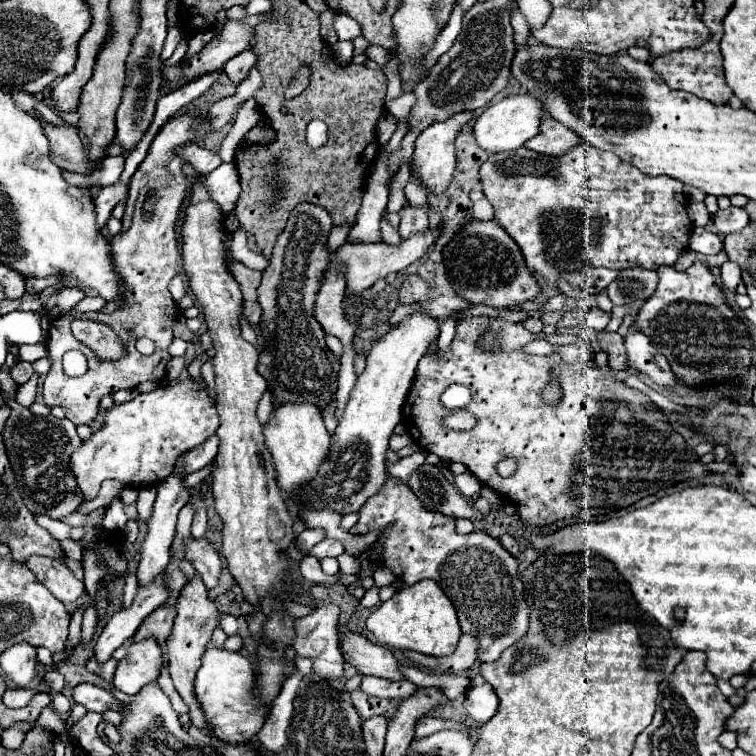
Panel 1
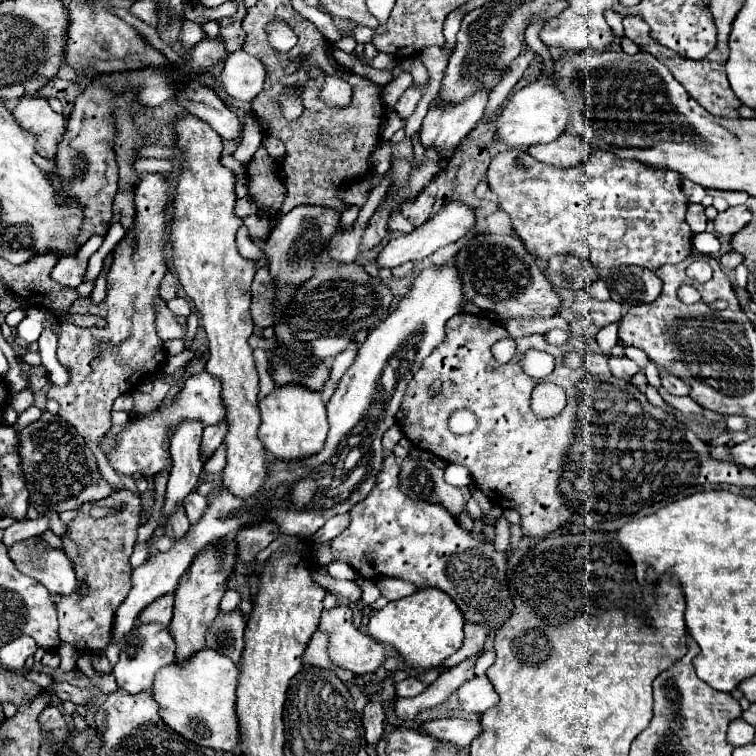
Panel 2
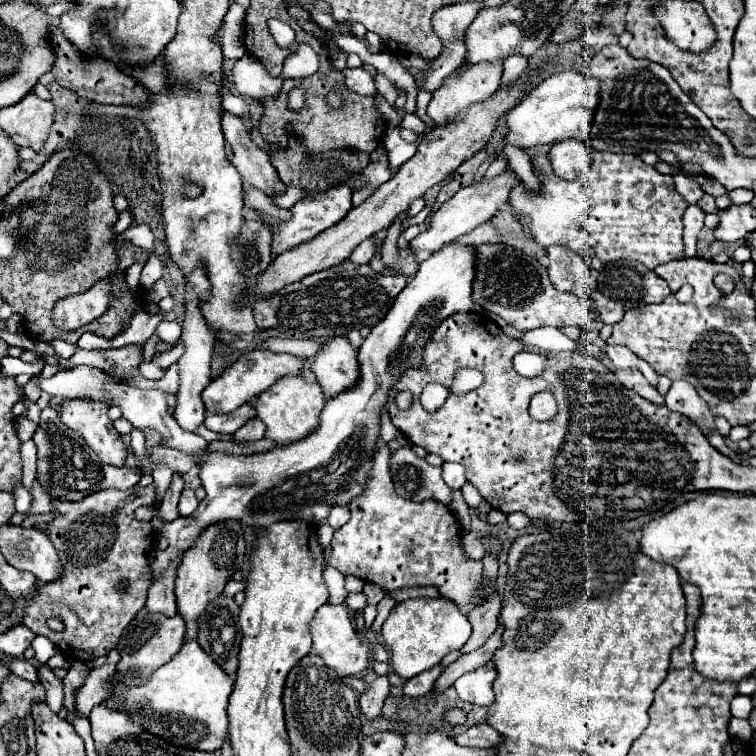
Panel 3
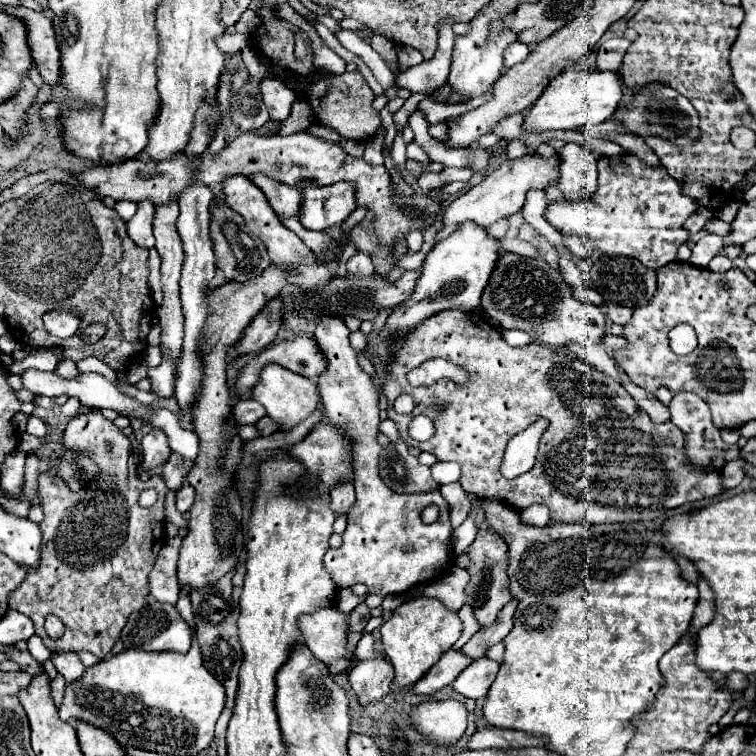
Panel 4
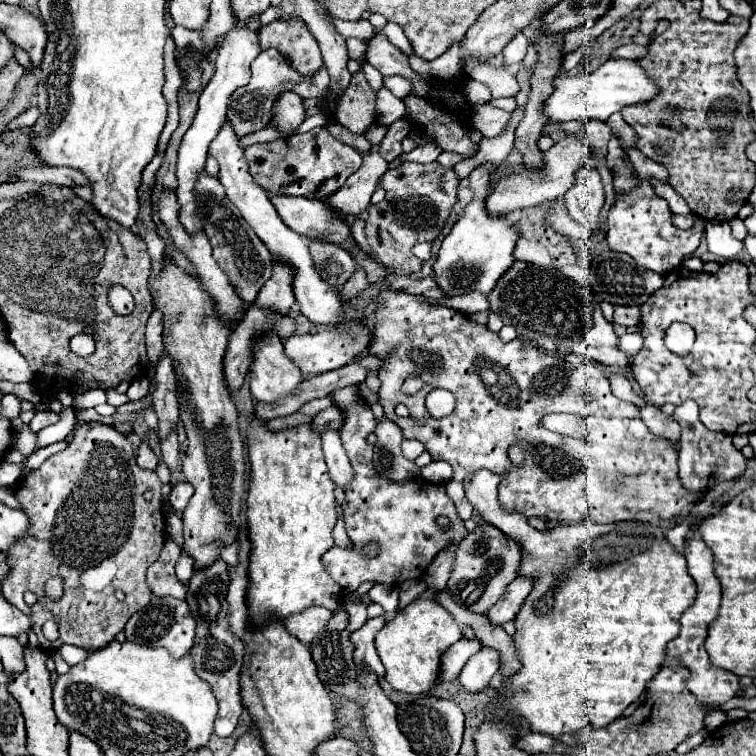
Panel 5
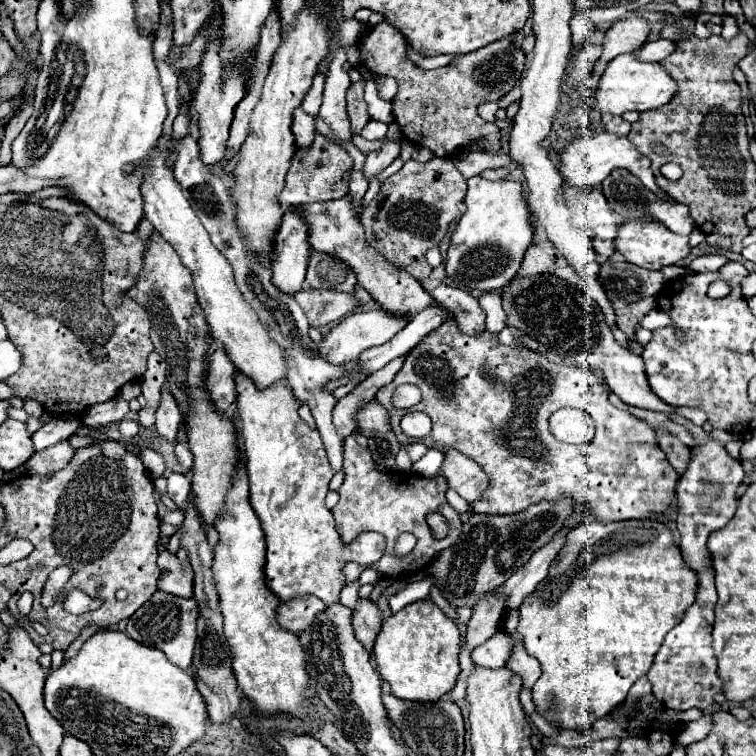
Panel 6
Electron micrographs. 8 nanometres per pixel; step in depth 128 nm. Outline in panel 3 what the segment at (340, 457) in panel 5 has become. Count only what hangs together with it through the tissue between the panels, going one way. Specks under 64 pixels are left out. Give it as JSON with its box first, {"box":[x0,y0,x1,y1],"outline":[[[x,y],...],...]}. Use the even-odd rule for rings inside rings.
{"box":[328,506,350,530],"outline":[[[332,506],[330,514],[328,514],[328,524],[336,530],[340,526],[344,526],[350,520],[350,510],[348,506]]]}

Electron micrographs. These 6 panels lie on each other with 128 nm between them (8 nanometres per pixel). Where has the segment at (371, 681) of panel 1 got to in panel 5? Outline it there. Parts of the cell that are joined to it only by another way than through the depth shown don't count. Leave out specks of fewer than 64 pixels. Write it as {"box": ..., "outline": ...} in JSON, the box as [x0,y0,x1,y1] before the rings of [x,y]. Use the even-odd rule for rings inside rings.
{"box":[440,638,482,680],"outline":[[[460,638],[456,644],[452,644],[442,654],[442,670],[440,680],[452,680],[456,674],[460,674],[462,666],[468,662],[472,654],[476,654],[482,648],[482,642],[478,638]]]}

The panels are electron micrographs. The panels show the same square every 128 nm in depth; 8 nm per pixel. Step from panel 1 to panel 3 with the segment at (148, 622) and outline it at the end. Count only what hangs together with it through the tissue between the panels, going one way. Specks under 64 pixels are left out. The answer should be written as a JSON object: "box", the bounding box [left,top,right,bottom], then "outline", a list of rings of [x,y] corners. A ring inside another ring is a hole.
{"box":[148,564,176,616],"outline":[[[176,564],[156,580],[156,584],[150,584],[148,588],[148,612],[160,612],[164,616],[176,616],[176,598],[174,598],[174,580],[176,580]]]}

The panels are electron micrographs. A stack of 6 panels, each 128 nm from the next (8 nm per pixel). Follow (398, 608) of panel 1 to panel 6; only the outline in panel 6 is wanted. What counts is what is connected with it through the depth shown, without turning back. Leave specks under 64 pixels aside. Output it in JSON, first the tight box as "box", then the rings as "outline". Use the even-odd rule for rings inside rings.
{"box":[374,600,460,702],"outline":[[[418,600],[384,618],[374,644],[378,672],[390,684],[390,692],[402,700],[436,702],[450,692],[460,674],[460,632],[456,624],[432,600]]]}

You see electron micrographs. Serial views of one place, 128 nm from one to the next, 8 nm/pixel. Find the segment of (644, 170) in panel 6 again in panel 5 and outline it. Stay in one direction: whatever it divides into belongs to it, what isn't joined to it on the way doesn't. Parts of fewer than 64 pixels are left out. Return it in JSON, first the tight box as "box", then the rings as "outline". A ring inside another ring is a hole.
{"box":[486,136,696,218],"outline":[[[566,136],[558,144],[554,144],[548,152],[544,152],[544,166],[540,172],[530,172],[522,168],[516,174],[504,176],[494,184],[492,194],[486,198],[486,210],[490,214],[510,214],[514,210],[522,210],[528,206],[536,206],[546,200],[556,200],[562,198],[568,188],[574,184],[574,174],[580,168],[598,168],[598,162],[594,158],[596,150],[590,146],[590,142],[582,136]],[[652,180],[652,188],[654,188],[654,192],[656,192],[658,196],[664,196],[664,200],[668,200],[668,204],[670,204],[670,208],[672,208],[674,214],[682,214],[682,216],[692,216],[692,218],[696,218],[696,216],[690,212],[690,208],[688,208],[688,204],[684,202],[684,198],[682,198],[670,184],[660,184],[658,180]]]}

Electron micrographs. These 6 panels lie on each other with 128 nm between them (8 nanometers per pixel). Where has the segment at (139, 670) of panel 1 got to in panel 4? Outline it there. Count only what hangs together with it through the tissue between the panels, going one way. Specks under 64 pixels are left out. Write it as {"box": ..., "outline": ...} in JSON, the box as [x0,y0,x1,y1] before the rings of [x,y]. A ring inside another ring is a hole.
{"box":[122,602,192,654],"outline":[[[154,602],[138,612],[132,612],[128,618],[124,630],[122,630],[122,642],[126,648],[142,648],[142,650],[176,650],[186,654],[190,650],[192,642],[192,628],[188,626],[186,620],[178,614],[176,606],[172,604],[160,604]]]}

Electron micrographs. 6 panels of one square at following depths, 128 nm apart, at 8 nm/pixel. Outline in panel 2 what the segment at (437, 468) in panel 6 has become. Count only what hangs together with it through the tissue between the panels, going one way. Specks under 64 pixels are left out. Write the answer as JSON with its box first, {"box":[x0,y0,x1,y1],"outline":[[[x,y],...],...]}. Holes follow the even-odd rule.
{"box":[444,464,472,488],"outline":[[[448,464],[446,470],[444,470],[444,480],[448,484],[454,484],[458,488],[466,488],[472,484],[472,476],[468,472],[468,468],[464,466],[458,466],[458,464]]]}

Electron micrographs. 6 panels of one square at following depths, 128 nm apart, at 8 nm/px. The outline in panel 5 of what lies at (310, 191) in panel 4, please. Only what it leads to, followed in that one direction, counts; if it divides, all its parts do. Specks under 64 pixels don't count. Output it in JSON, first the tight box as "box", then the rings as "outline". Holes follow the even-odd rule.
{"box":[326,152,388,216],"outline":[[[368,152],[364,164],[346,180],[346,184],[336,194],[328,196],[326,202],[342,216],[362,214],[368,208],[374,188],[386,170],[388,162],[380,156],[380,152]]]}

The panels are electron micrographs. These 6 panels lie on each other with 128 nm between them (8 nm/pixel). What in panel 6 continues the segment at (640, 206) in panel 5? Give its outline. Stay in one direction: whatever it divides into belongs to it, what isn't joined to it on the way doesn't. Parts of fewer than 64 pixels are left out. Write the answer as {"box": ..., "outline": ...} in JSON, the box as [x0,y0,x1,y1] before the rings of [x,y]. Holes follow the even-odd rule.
{"box":[616,220,690,270],"outline":[[[632,220],[632,222],[626,222],[618,232],[620,232],[620,236],[616,238],[618,252],[628,262],[642,266],[642,268],[648,268],[648,270],[660,270],[664,266],[678,264],[682,258],[686,258],[690,254],[688,236],[678,236],[678,234],[670,232],[668,228],[664,228],[656,220],[636,220],[636,222]]]}

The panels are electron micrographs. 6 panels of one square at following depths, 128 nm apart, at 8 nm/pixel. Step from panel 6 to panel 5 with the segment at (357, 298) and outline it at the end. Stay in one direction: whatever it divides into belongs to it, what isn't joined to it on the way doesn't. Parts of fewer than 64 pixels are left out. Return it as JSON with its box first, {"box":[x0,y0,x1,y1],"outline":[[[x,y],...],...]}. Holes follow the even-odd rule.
{"box":[340,268,368,302],"outline":[[[358,268],[350,280],[344,284],[344,288],[340,290],[340,302],[350,302],[352,298],[356,298],[364,288],[368,286],[368,280],[366,280],[366,272],[362,268]]]}

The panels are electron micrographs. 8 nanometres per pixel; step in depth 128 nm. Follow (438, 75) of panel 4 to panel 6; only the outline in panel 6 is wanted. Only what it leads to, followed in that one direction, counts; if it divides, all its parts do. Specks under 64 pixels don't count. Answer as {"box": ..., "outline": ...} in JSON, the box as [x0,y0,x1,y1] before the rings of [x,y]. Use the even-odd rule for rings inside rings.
{"box":[376,78,398,100],"outline":[[[376,78],[376,86],[378,86],[378,94],[382,100],[392,100],[394,94],[398,92],[398,84],[392,78]]]}

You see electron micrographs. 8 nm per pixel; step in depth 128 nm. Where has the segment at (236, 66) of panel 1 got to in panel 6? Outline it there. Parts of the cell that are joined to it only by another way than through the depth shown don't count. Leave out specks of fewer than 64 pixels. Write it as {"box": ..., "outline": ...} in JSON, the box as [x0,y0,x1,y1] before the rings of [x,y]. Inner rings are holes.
{"box":[292,108,316,148],"outline":[[[296,108],[296,112],[294,112],[292,132],[294,132],[294,136],[296,136],[296,146],[308,148],[308,144],[312,144],[312,136],[316,134],[314,118],[308,116],[302,108]]]}

